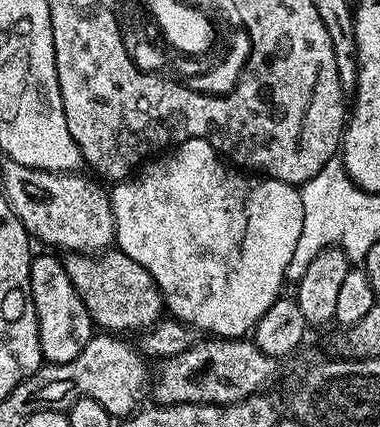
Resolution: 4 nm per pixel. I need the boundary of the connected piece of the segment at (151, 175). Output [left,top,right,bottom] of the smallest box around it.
[109,138,305,338]

